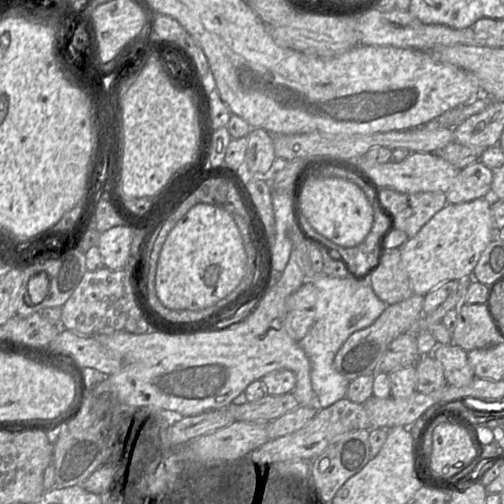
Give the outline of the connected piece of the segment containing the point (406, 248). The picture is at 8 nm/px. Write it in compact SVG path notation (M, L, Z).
M490 197L447 204L400 248L413 293L425 296L444 282L471 279L481 253L494 237Z

